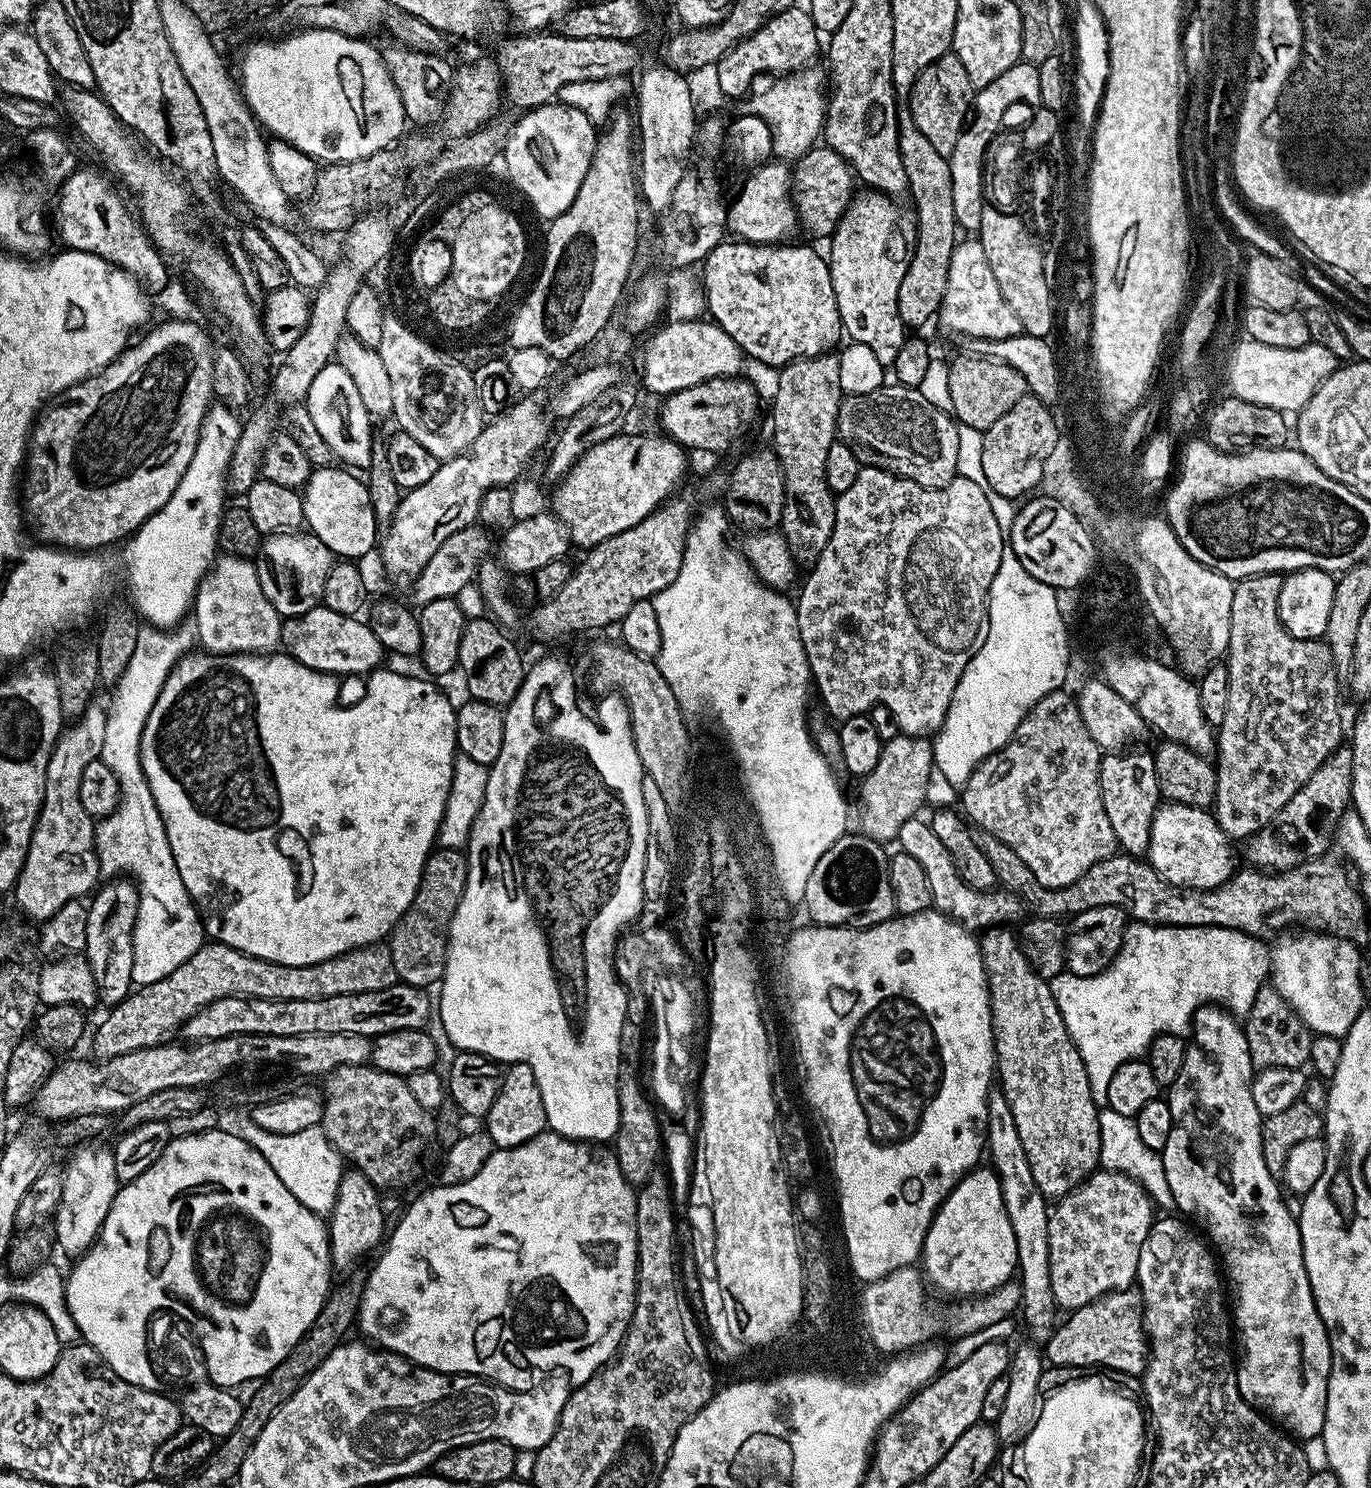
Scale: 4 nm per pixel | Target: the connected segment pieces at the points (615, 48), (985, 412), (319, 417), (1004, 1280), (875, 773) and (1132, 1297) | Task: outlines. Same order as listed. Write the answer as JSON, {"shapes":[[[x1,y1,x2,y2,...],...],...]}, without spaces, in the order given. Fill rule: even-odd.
{"shapes":[[[552,30,520,35,524,36,512,36,509,40,502,41,494,51,503,95,516,110,540,108,556,98,560,88,566,83,614,76,627,77,630,72,637,71,636,63,640,60,640,52,635,48,637,45,630,40,570,38]],[[960,354,956,361,948,364,950,374,950,402,952,403,951,415,963,427,977,428,985,432,1018,398,1026,395,1024,374,1019,372,1013,364,1006,364,1003,360,993,360,987,356,973,356]],[[337,362,327,364,310,384,306,403,314,426,318,426,318,434,322,434,333,457,349,469,366,470,371,464,374,420,363,406,361,395,358,394,354,379,350,378,350,374]],[[977,1166,964,1175,954,1190,940,1204,940,1209,928,1227,922,1251,922,1275,929,1285,952,1296,948,1298,971,1298,985,1296,998,1286,1009,1283,1017,1271,1018,1246,1010,1218,1006,1218,1006,1206,1002,1202,1002,1188,995,1172,988,1166]],[[897,734,892,740,883,741,874,770,859,781,860,800,864,803,859,827,863,835,881,842,895,841,900,835,901,826,913,819,919,813,916,811,923,806,931,776,934,776,931,739]],[[1135,1287,1090,1301,1086,1306,1069,1311,1068,1321,1057,1323,1046,1341,1046,1360,1057,1368,1092,1368,1099,1366,1113,1373,1125,1372,1139,1377,1144,1371,1150,1344,1144,1334,1144,1305]]]}

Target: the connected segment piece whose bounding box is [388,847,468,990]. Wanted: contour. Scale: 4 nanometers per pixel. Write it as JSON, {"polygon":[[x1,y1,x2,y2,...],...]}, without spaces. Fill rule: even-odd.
{"polygon":[[439,847,428,856,414,902,393,929,388,942,395,972,403,983,426,990,443,981,449,922,464,893,467,873,468,858,461,849]]}

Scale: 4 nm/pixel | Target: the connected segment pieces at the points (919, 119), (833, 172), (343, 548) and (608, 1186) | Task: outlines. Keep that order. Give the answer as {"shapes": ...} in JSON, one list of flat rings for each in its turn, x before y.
{"shapes":[[[949,54,930,62,914,82,912,92,906,98,906,111,914,118,914,126,938,150,938,154,948,157,954,154,954,146,962,134,970,116,970,105,974,100,974,89,970,78,966,78,966,66,956,55]],[[813,146,805,156,795,161,792,173,792,203,796,206,796,218,801,229,805,228,812,236,831,237,832,231,838,226,842,214,848,208,854,195,854,173,852,167,845,162,842,154,830,150,826,146]],[[340,466,317,467,302,489,307,531,317,536,332,551,333,557,343,558,348,562,359,561,359,556,366,555,371,548,373,551,378,544,368,485,356,476,359,475]],[[545,1130,538,1133,530,1142,522,1142,522,1146,513,1148,496,1148,486,1158,482,1170,470,1178,470,1182,461,1184,449,1184,447,1186,435,1186,429,1192,424,1192,404,1213,400,1216,400,1221,396,1224,396,1229,389,1231,386,1236,386,1243,383,1245,380,1257,376,1260,376,1265,370,1268,367,1273,364,1293,361,1296,360,1311,358,1317,358,1332,360,1332,365,1341,371,1342,375,1347,385,1351,398,1354,403,1360,418,1368,429,1368,435,1372,446,1372,449,1374,459,1374,461,1376,479,1376,485,1382,495,1382,501,1388,510,1388,513,1392,527,1392,533,1387,532,1368,536,1372,552,1372,555,1368,561,1368,563,1375,567,1377,573,1385,585,1384,591,1376,596,1375,605,1364,609,1363,620,1350,620,1345,624,1343,624,1335,628,1329,628,1323,634,1312,636,1305,636,1192,633,1185,622,1174,622,1170,616,1161,615,1151,608,1152,604,1146,593,1147,591,1143,578,1140,567,1140,565,1136,560,1136,551,1130]]]}

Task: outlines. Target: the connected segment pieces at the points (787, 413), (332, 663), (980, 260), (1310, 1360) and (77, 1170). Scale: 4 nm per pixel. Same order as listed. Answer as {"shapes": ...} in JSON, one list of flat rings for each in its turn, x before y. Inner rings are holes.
{"shapes":[[[836,354,807,356,804,360,791,360,779,369,780,377,776,380,776,393,772,396,772,441,780,473,784,476,784,505,778,531,788,545,788,554,797,565,815,564,817,558,826,550,830,534,834,534,834,514,836,513,836,496,826,482,826,453,832,441,837,439,836,418,838,406,842,399,838,382,840,357]],[[323,604,316,605,302,616,287,617,281,623,280,639,287,655,310,669,335,676,370,674,381,667,386,656,372,628,363,619,338,614]],[[964,238,957,243,950,258,950,274,946,278,946,294,940,303,938,321,944,328,957,332,960,338,973,340,1005,340,1021,335,1022,329,1014,310,1006,306,994,270,986,262,986,250,982,250,979,238],[968,239,968,240,964,240]],[[1205,1006,1196,1011,1187,1045,1186,1058,1182,1062,1182,1074,1178,1074,1178,1078,1166,1092,1166,1099,1170,1106,1170,1114,1172,1115,1170,1138,1166,1138,1166,1146,1162,1153,1166,1170,1166,1180,1170,1182,1170,1191,1174,1196,1176,1208,1179,1209,1179,1211,1184,1211,1185,1214,1183,1213,1183,1215,1185,1217,1193,1216,1193,1218,1208,1231,1209,1237,1207,1236,1207,1239,1211,1241,1215,1251,1218,1253,1218,1260,1222,1265,1223,1275,1226,1277,1230,1316,1234,1321,1235,1331,1236,1328,1240,1331,1240,1344,1244,1347,1244,1357,1242,1357,1241,1360,1239,1357,1238,1367,1236,1368,1236,1385,1240,1391,1240,1396,1247,1404,1251,1404,1257,1409,1267,1413,1281,1429,1287,1430,1293,1437,1299,1438,1301,1441,1312,1440,1315,1436,1317,1439,1324,1431,1328,1375,1332,1369,1332,1351,1330,1350,1330,1342,1324,1329,1324,1323,1316,1309,1314,1294,1310,1290,1310,1278,1306,1274,1304,1255,1302,1254,1300,1225,1297,1217,1294,1215,1293,1209,1291,1212,1291,1210,1284,1205,1284,1200,1280,1197,1280,1192,1282,1193,1281,1185,1278,1183,1274,1173,1266,1170,1266,1158,1262,1158,1262,1134,1260,1133,1262,1117,1258,1106,1254,1106,1254,1098,1252,1097,1254,1069,1252,1059,1250,1058,1250,1050,1246,1046,1244,1029,1238,1023,1237,1017,1233,1016,1231,1012,1225,1010,1223,1007]],[[88,1142,77,1147,76,1164,70,1165,68,1169,64,1168,62,1172,64,1185,60,1207,54,1215,54,1240,59,1251,61,1248,71,1258,83,1256,96,1243,106,1222,106,1214,110,1214,110,1206,122,1187,120,1179,116,1177,113,1149,95,1148,96,1146,95,1143]]]}

